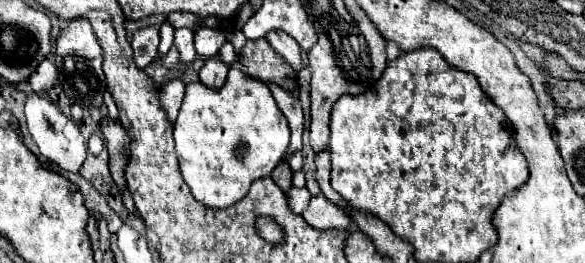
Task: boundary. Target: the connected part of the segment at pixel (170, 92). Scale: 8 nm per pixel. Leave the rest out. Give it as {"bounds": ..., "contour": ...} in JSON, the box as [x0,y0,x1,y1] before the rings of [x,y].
{"bounds":[159,78,185,124],"contour":[[[179,78],[165,82],[159,90],[161,108],[165,110],[169,124],[173,124],[177,114],[179,114],[179,108],[181,108],[181,102],[183,102],[183,92],[185,92],[185,84]]]}

